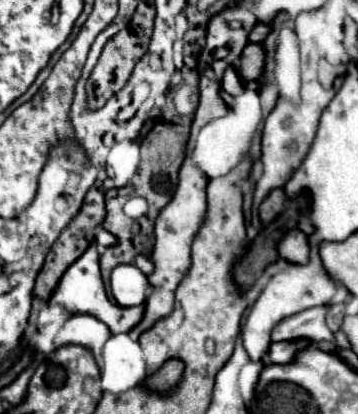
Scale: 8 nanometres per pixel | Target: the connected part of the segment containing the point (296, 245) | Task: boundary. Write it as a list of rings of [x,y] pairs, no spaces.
[[[290,230],[286,238],[278,244],[278,252],[284,260],[292,264],[304,264],[310,258],[310,246],[308,246],[308,236],[300,230]]]

